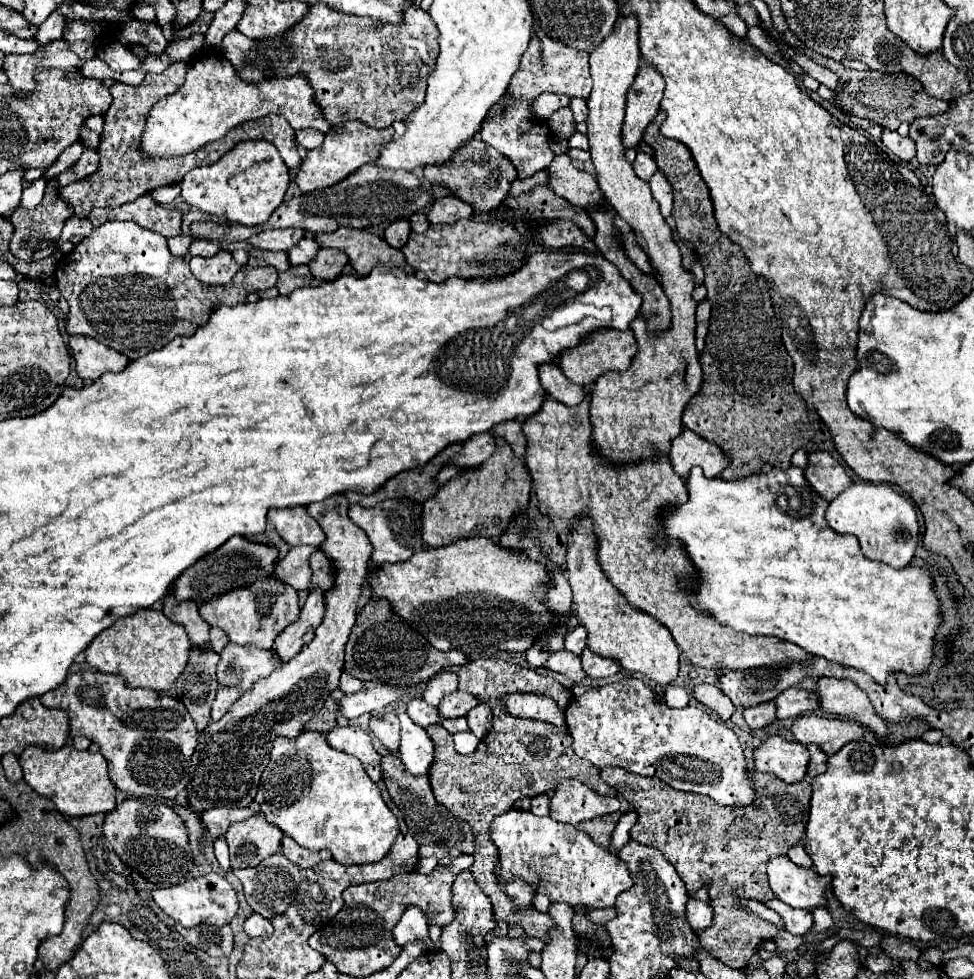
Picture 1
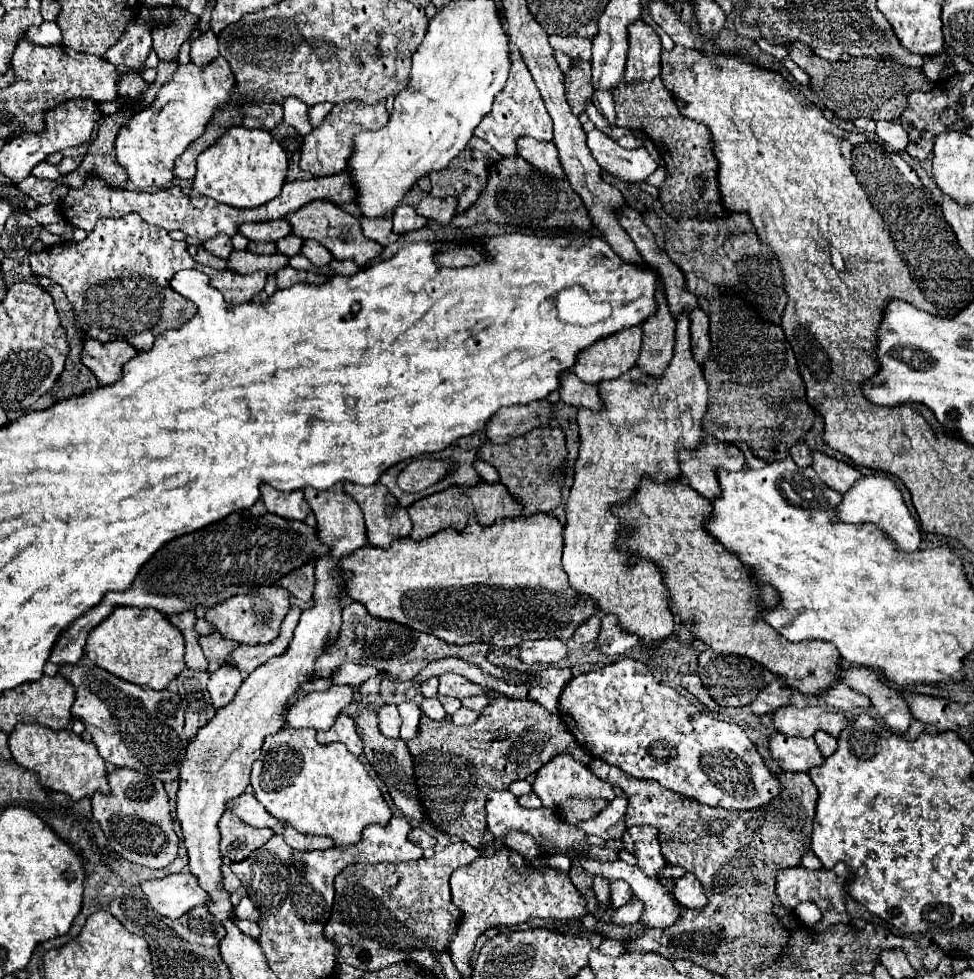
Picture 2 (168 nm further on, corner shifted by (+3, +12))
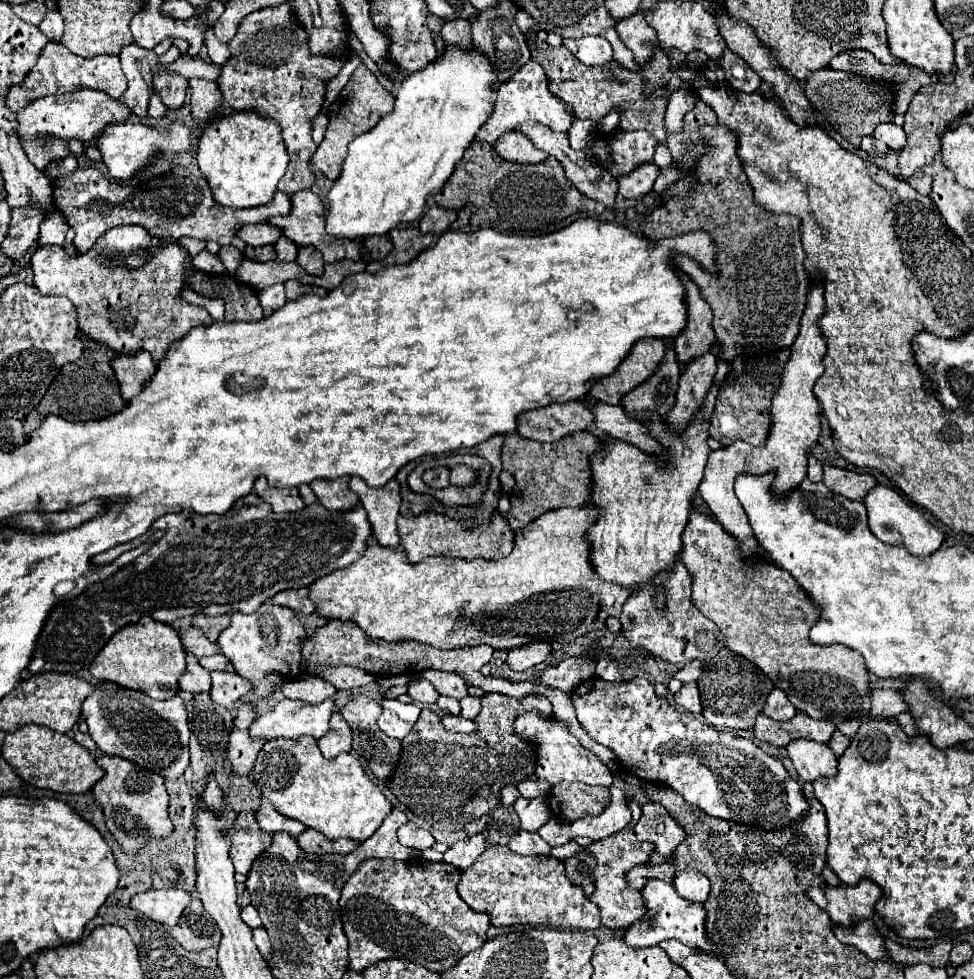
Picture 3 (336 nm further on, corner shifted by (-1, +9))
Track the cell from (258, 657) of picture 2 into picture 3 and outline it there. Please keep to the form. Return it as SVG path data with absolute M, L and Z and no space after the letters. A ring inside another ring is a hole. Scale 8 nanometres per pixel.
M215 654L215 656L211 656L211 658L201 658L199 660L201 662L201 666L203 668L209 668L211 672L213 670L227 670L227 672L233 672L233 664L229 664L229 658L225 656L225 654Z

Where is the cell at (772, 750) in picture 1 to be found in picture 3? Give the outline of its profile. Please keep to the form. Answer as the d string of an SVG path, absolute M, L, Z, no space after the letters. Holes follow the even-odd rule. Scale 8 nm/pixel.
M793 740L787 744L789 758L803 782L837 774L837 758L827 744L811 740Z

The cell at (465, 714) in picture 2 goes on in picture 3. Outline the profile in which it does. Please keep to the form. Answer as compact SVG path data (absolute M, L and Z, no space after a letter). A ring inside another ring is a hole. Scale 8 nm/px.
M467 696L461 700L461 714L459 716L467 718L467 720L475 720L479 716L479 712L481 712L481 702L477 698Z

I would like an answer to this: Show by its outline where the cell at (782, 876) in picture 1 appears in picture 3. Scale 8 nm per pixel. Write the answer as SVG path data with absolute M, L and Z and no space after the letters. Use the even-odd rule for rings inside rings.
M863 878L855 886L809 886L805 896L809 896L821 910L825 910L833 922L851 926L861 918L871 918L873 906L881 898L881 888Z

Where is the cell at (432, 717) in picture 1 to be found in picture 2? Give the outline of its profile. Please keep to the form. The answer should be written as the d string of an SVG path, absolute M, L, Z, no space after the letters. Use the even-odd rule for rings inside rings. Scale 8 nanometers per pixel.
M435 697L435 699L425 699L423 705L421 705L421 711L423 711L427 717L435 719L435 721L443 721L443 719L447 717L447 713L445 713L445 709L441 709L441 703L439 703L437 697Z

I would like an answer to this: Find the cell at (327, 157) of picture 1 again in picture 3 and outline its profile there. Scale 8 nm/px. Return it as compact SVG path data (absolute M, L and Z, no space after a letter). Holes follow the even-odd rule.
M359 66L357 72L353 72L349 84L341 90L339 98L329 106L329 112L327 112L327 116L329 116L329 128L327 128L325 138L319 144L317 152L313 154L311 164L319 172L323 172L329 180L337 180L337 176L341 174L341 164L343 164L343 160L347 156L349 142L355 136L359 136L359 134L369 132L371 128L375 128L377 122L385 114L389 114L393 110L393 100L395 100L393 94L383 88L383 84L377 80L377 76L369 68L361 68Z

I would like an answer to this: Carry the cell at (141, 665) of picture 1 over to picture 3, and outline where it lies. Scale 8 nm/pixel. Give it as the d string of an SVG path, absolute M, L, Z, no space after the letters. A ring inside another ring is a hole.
M145 616L137 624L129 624L115 632L91 662L89 672L97 680L109 680L125 688L141 690L155 700L167 700L179 690L177 680L185 672L185 650L179 634L169 624Z

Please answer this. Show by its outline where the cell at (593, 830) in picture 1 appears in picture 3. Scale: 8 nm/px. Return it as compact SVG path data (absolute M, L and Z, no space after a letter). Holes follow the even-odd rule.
M563 782L549 792L549 808L557 820L579 820L601 814L611 800L607 788L581 782Z

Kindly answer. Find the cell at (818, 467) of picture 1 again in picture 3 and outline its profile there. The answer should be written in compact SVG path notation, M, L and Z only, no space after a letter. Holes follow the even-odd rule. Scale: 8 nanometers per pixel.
M825 466L823 468L823 482L829 490L843 494L849 500L863 500L863 496L877 484L871 474L859 474L845 468Z

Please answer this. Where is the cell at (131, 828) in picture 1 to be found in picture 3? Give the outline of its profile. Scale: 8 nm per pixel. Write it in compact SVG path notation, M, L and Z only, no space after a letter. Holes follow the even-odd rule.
M97 754L97 764L105 770L105 776L93 786L93 796L101 804L105 824L123 854L137 856L139 850L147 848L151 840L163 840L173 834L173 824L167 812L169 798L159 774L131 764L129 760L119 756Z

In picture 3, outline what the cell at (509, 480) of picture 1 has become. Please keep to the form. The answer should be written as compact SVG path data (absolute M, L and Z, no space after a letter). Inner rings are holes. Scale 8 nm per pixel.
M429 510L425 514L405 518L397 518L399 524L399 536L401 536L401 548L407 552L411 562L421 562L429 556L449 556L449 558L501 558L507 556L513 548L513 530L507 524L507 518L503 518L499 512L491 514L491 520L487 524L465 528L465 524L455 518L449 518L445 514L439 514L435 510Z

